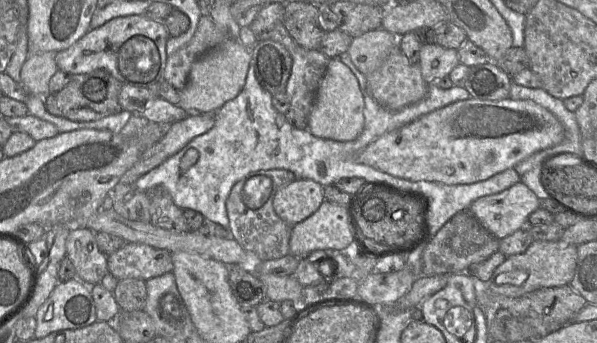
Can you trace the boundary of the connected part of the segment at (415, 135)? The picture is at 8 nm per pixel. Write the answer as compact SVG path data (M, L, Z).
M469 98L428 113L410 124L388 132L354 156L354 161L409 181L429 181L445 185L470 185L514 168L541 150L564 140L561 122L547 109L531 100L499 101Z

